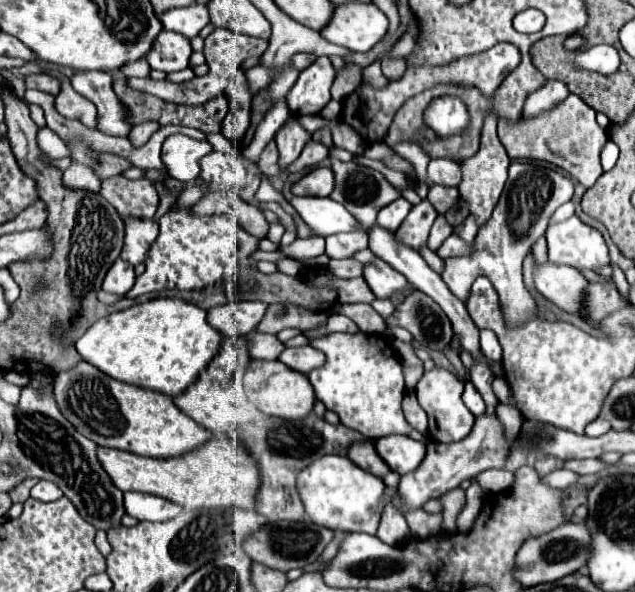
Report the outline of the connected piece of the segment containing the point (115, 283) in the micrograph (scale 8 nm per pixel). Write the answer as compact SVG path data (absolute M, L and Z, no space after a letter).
M117 259L103 281L103 291L123 297L135 285L135 279L137 275L133 271L133 265L123 259Z

